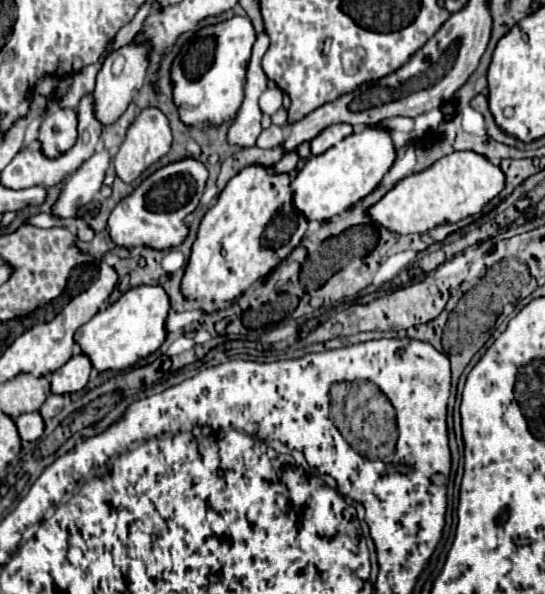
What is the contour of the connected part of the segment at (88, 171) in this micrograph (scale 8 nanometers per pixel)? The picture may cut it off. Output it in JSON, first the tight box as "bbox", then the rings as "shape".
{"bbox":[52,152,110,220],"shape":[[[96,152],[90,160],[86,160],[76,172],[72,172],[52,206],[52,216],[58,220],[76,216],[80,206],[90,204],[94,194],[98,194],[104,174],[110,166],[110,158],[106,152]]]}

